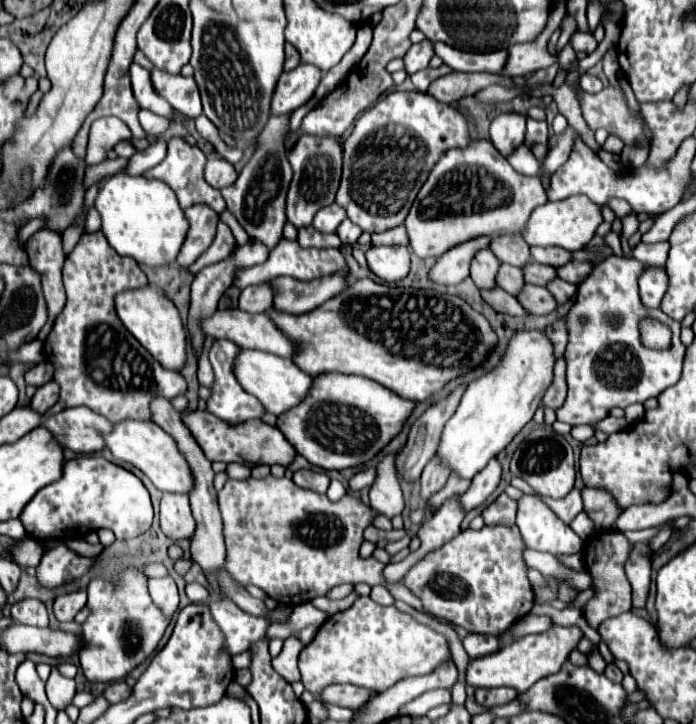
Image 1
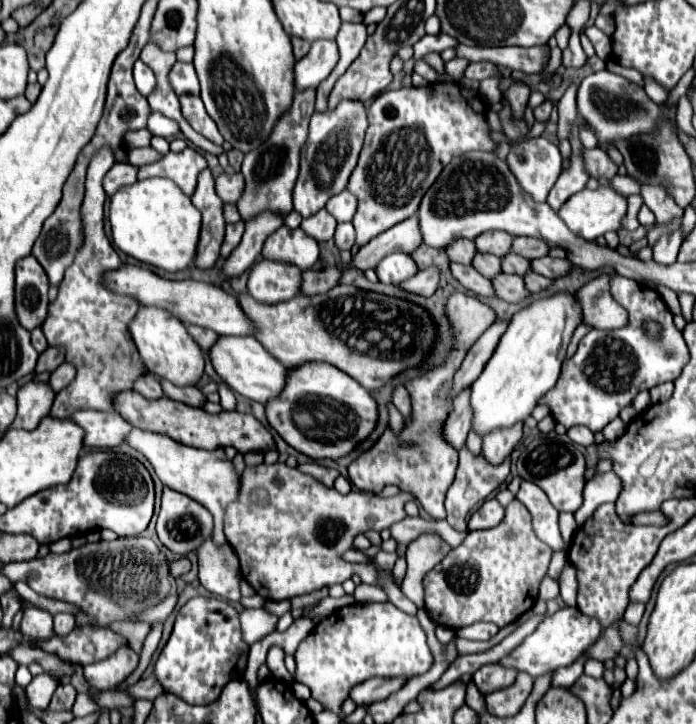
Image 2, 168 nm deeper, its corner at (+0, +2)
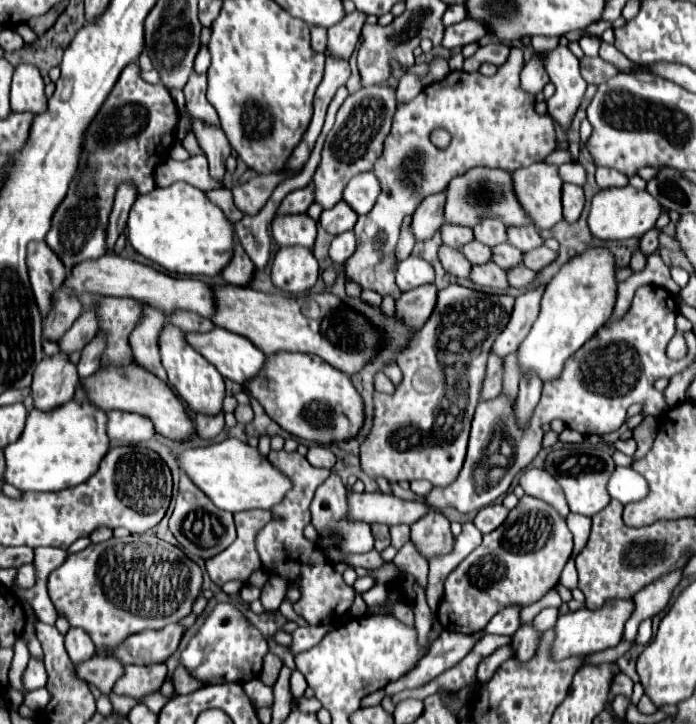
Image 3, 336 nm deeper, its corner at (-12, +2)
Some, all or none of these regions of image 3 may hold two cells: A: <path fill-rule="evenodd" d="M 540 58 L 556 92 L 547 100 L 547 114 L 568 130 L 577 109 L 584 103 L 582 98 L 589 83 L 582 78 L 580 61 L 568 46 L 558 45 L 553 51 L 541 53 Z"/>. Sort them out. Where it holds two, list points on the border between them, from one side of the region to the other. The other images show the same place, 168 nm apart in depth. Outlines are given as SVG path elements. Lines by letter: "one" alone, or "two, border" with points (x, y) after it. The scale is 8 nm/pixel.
A: one

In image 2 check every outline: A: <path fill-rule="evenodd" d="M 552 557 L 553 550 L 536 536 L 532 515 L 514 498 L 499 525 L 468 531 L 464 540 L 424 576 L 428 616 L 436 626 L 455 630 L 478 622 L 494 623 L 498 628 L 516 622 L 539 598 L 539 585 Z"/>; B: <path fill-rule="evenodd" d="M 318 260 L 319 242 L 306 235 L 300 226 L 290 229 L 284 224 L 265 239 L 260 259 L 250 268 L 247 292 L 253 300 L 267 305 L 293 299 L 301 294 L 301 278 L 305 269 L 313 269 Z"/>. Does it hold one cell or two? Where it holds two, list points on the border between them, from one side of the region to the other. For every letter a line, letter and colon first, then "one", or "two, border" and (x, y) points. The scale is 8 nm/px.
A: one
B: two, border (260, 258), (279, 260), (282, 263), (295, 264), (304, 269)

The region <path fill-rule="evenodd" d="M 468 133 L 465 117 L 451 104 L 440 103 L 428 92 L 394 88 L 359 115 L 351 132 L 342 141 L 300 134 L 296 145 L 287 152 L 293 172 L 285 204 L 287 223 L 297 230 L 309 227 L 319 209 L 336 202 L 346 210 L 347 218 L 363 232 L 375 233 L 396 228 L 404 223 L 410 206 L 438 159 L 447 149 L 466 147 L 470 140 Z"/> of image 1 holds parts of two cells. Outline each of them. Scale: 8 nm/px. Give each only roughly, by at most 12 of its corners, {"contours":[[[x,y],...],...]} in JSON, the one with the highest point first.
{"contours":[[[388,91],[341,141],[336,204],[402,225],[432,167],[470,140],[428,92]],[[300,134],[287,152],[293,177],[287,223],[309,227],[335,202],[342,173],[336,138]]]}

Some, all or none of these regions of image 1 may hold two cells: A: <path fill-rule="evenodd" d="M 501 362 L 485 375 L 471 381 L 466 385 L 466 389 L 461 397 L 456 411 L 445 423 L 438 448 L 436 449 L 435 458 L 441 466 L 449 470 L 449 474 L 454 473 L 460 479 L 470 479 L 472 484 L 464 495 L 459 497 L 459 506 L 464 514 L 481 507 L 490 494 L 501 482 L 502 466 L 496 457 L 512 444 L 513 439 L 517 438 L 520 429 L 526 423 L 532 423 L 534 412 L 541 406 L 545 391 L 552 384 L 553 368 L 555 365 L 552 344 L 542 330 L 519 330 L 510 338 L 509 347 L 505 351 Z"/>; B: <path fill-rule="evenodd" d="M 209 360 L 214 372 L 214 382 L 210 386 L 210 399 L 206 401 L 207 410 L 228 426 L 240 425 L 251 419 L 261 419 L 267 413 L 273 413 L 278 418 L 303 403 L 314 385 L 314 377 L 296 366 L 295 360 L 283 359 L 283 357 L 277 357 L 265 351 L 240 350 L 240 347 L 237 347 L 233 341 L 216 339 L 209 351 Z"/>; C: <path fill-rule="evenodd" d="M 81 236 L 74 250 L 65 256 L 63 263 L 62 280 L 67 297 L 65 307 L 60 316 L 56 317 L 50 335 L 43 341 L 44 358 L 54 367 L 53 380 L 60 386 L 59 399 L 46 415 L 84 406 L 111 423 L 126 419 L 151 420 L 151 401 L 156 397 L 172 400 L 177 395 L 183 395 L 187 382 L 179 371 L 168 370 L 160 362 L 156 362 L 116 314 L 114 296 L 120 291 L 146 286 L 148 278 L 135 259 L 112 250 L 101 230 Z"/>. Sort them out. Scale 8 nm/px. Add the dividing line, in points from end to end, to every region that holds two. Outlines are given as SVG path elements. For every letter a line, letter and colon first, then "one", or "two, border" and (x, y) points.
A: two, border (495, 458), (484, 466), (471, 480)
B: two, border (240, 350), (233, 364), (235, 377), (259, 401), (267, 412)
C: one

